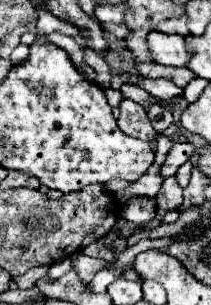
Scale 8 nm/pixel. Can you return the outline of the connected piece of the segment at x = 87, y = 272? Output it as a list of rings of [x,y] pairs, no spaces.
[[[77,254],[77,258],[73,260],[73,266],[79,274],[79,278],[85,278],[85,282],[89,282],[101,268],[105,268],[105,260],[99,260],[99,258],[89,258],[85,254]]]

